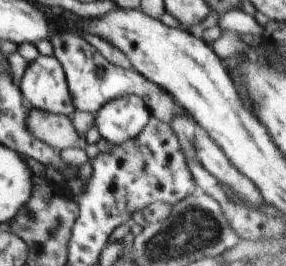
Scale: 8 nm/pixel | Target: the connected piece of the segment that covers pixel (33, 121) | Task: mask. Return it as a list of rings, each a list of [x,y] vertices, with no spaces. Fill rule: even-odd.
[[[30,108],[27,129],[35,139],[59,151],[69,147],[78,149],[86,147],[86,135],[77,133],[71,117]]]

